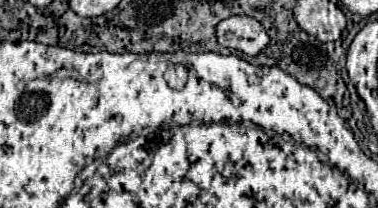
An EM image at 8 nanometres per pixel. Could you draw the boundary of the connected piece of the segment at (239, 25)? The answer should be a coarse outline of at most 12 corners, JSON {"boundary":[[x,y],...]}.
{"boundary":[[230,16],[216,28],[218,44],[248,56],[270,42],[252,16]]}

